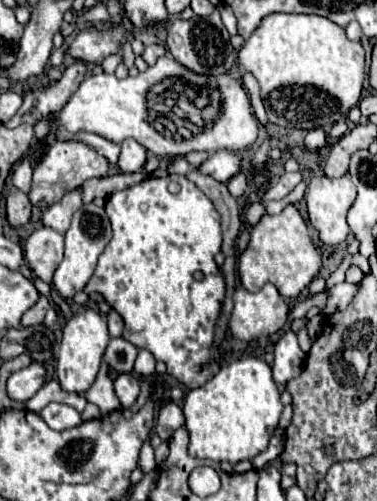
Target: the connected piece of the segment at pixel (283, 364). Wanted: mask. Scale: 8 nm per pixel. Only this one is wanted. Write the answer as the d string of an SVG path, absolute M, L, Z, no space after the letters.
M287 331L275 345L275 363L273 363L273 381L283 385L301 375L305 365L305 353L297 345L297 335Z

